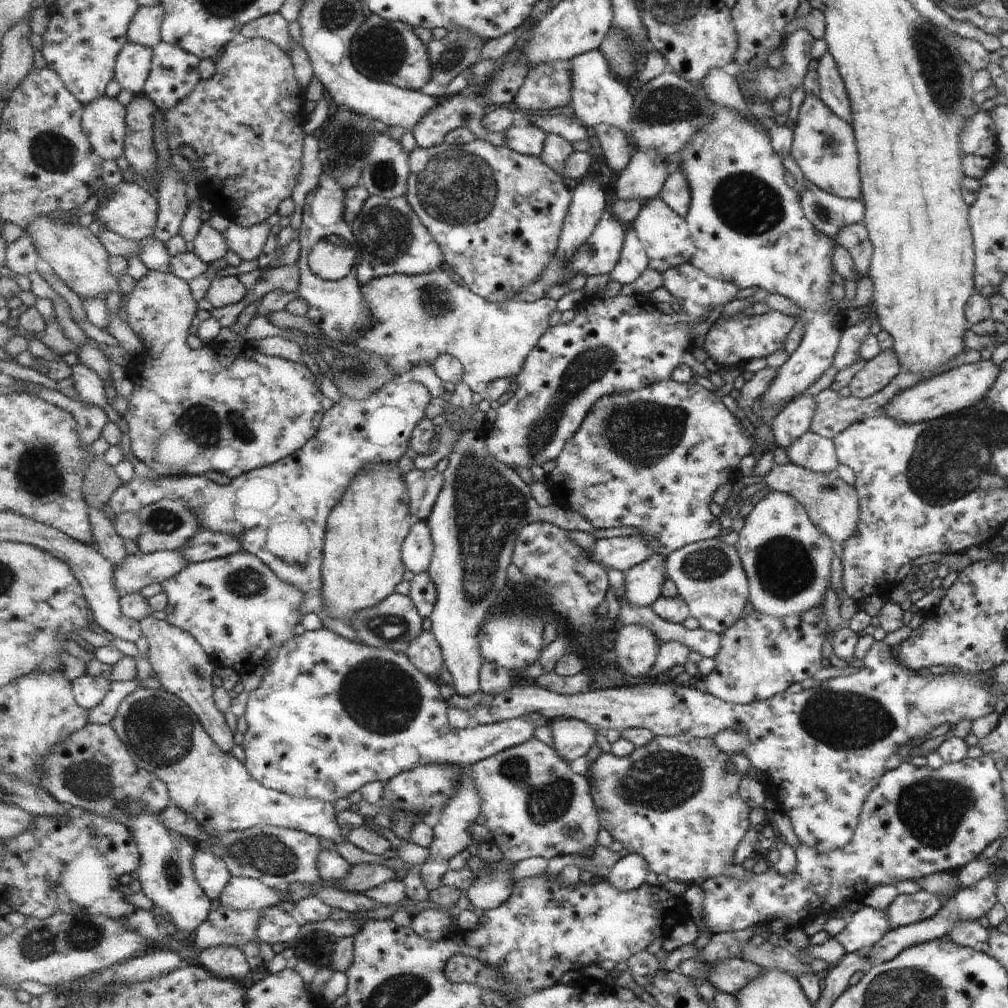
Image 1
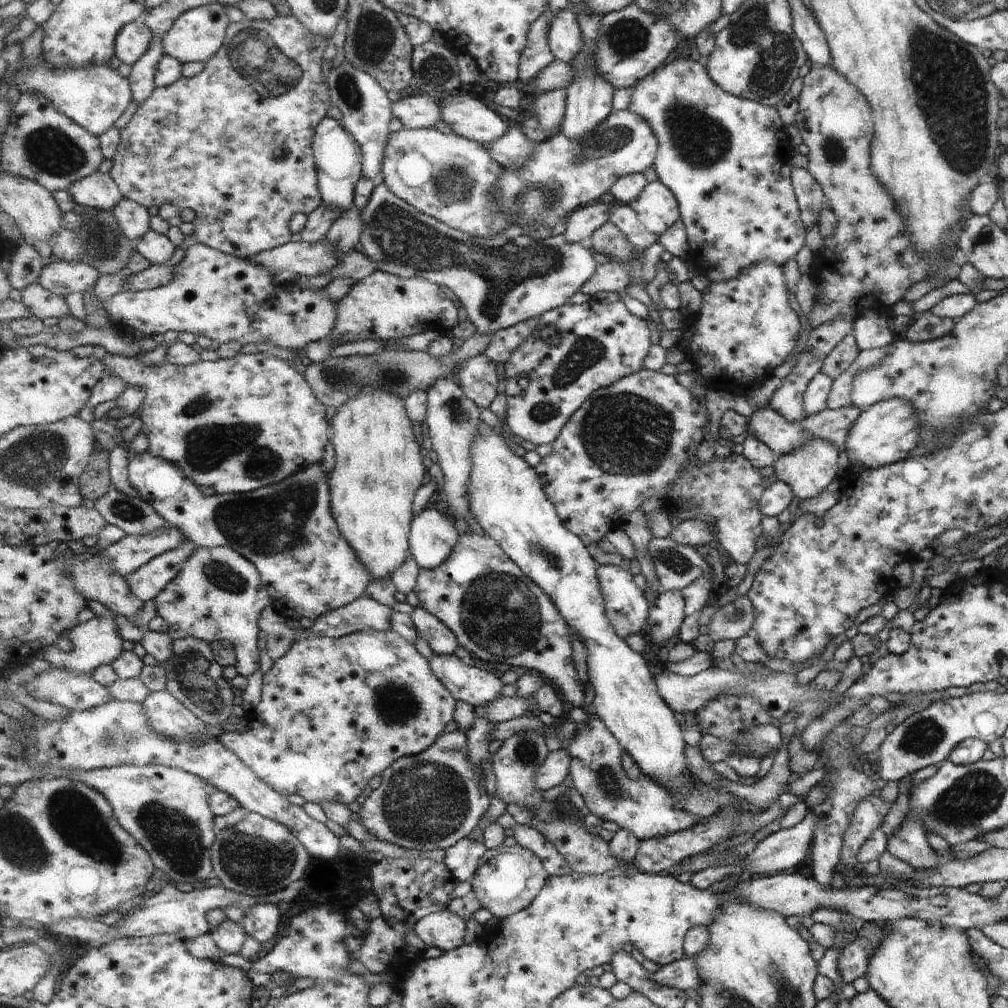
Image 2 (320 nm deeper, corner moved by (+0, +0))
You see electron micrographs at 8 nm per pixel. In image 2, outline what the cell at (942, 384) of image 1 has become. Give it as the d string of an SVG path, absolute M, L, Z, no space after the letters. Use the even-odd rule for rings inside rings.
M900 398L879 401L863 409L854 420L844 438L844 452L851 465L878 469L879 467L903 461L909 450L918 444L919 426L916 414L907 402Z

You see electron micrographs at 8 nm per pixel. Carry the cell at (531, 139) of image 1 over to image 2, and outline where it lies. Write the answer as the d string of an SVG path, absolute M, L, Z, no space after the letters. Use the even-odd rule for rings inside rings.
M461 94L449 95L438 102L442 120L452 126L452 132L478 143L501 138L512 126L479 98Z

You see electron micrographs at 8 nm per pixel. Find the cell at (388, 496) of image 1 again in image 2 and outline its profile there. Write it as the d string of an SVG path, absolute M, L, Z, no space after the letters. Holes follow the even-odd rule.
M375 387L359 389L357 396L343 403L331 419L331 441L336 464L329 478L331 506L342 535L358 552L362 563L370 570L372 580L392 577L412 555L410 532L414 522L414 500L427 482L421 446L415 438L413 421L407 414L406 402L398 394Z

